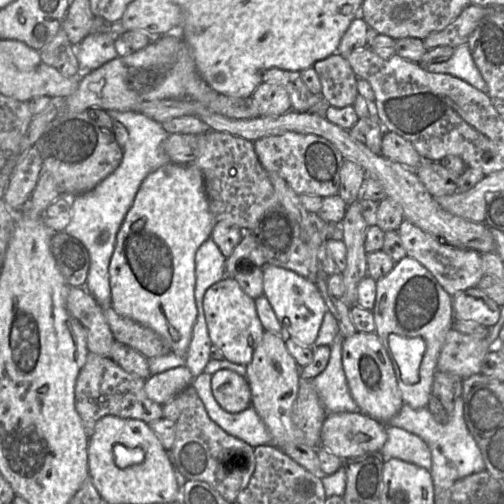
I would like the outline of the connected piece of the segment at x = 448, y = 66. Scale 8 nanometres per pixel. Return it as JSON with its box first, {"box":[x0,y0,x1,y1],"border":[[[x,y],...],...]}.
{"box":[424,44,488,93],"border":[[[467,44],[456,47],[449,60],[428,64],[424,68],[430,73],[452,75],[464,80],[481,92],[488,93],[488,86],[475,65]]]}

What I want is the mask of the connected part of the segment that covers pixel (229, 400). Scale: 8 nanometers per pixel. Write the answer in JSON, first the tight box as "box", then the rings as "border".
{"box":[212,369,251,413],"border":[[[230,369],[212,374],[212,393],[218,404],[229,413],[239,413],[251,406],[251,390],[246,377]]]}

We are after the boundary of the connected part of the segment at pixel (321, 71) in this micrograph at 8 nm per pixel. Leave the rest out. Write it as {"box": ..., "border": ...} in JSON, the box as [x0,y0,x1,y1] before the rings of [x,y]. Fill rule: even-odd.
{"box":[313,53,358,108],"border":[[[335,53],[316,62],[313,68],[317,72],[321,85],[321,95],[330,106],[345,108],[353,106],[358,93],[357,79],[345,57]]]}

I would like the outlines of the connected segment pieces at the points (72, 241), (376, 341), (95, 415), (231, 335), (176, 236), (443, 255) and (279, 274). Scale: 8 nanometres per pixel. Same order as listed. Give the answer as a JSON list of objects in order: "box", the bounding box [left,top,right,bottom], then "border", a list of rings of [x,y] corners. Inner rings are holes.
[{"box":[50,231,90,287],"border":[[[60,231],[52,234],[50,249],[68,285],[85,287],[90,267],[86,246],[78,238]]]},{"box":[342,332,404,424],"border":[[[357,332],[344,338],[342,343],[342,366],[350,394],[361,413],[383,424],[396,416],[404,405],[396,375],[388,353],[375,332]]]},{"box":[75,352,163,437],"border":[[[89,352],[75,385],[75,407],[88,437],[93,435],[97,421],[106,415],[139,419],[146,423],[163,418],[163,405],[147,396],[145,381],[124,370],[111,357]]]},{"box":[203,276,265,365],"border":[[[225,276],[206,290],[203,308],[212,344],[222,351],[224,359],[248,365],[265,332],[257,314],[255,299],[242,290],[233,276]]]},{"box":[109,163,217,356],"border":[[[168,163],[146,176],[116,236],[109,263],[111,306],[117,314],[147,326],[163,337],[171,352],[185,356],[197,319],[195,254],[211,237],[217,221],[210,212],[202,172],[192,164]]]},{"box":[397,219,485,297],"border":[[[406,219],[402,222],[397,232],[407,256],[416,259],[425,266],[452,297],[464,290],[477,287],[480,280],[485,276],[482,253],[441,244],[434,237]]]},{"box":[263,265,328,346],"border":[[[265,265],[263,268],[263,294],[269,300],[282,325],[283,335],[290,336],[303,346],[312,346],[318,336],[323,317],[328,311],[316,284],[294,271]]]}]

